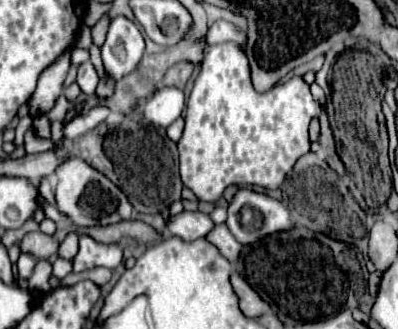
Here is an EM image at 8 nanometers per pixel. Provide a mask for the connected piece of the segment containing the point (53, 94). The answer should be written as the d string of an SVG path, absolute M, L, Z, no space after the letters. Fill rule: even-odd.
M73 45L67 47L41 75L39 75L39 83L37 89L29 101L31 107L31 115L37 115L37 111L49 111L55 103L55 99L63 93L63 81L67 77L69 71L69 61L71 61L71 51Z

